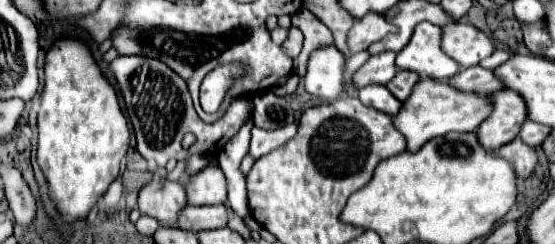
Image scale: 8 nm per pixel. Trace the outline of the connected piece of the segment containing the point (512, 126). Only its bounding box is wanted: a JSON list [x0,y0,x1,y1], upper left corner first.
[476,89,528,151]

